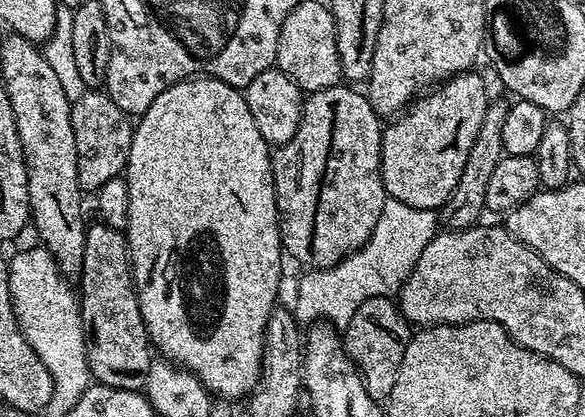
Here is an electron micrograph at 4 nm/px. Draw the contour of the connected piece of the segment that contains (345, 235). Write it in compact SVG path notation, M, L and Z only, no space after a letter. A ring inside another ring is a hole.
M338 84L326 90L314 90L304 99L301 108L301 119L299 128L291 140L287 140L281 146L272 151L273 160L273 187L277 197L277 213L281 224L281 245L284 253L289 254L297 262L302 262L310 271L330 269L339 265L349 254L355 253L361 246L367 244L368 238L375 231L375 224L379 221L380 213L383 212L384 202L387 199L385 185L381 179L381 131L383 129L382 119L373 111L368 97L361 94L360 89L349 84Z

